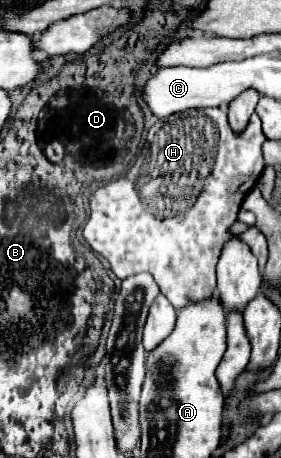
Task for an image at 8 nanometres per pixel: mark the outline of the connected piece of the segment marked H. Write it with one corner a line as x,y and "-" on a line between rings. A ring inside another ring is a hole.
203,108
199,110
199,116
183,116
183,114
173,114
169,118
163,118
159,120
157,124
153,124
147,132
147,140
143,144
143,150
139,154
139,158
135,160
135,164
125,172
121,174
119,178
111,180
111,182
105,182
101,188
95,188
89,196
89,220
83,228
83,238
85,242
97,252
101,254
113,274
117,278
127,278
127,276
133,276
133,274
139,274
139,272
149,272
153,274
155,282
159,284
161,292
169,298
169,302
175,306
175,308
183,308
189,300
203,300
207,296
211,296
215,292
215,266
217,266
217,260
219,260
219,254
221,254
221,248
223,244
233,238
233,234
229,234
229,228
231,224
237,220
237,212
241,208
241,202
243,198
247,196
247,192
257,184
265,164
263,164
263,156
261,156
261,144
265,142
265,136
261,132
261,120
257,114
251,116
251,122
247,124
247,130
243,130
243,134
235,134
235,130
231,130
229,126
229,120
227,120
227,112
223,108

